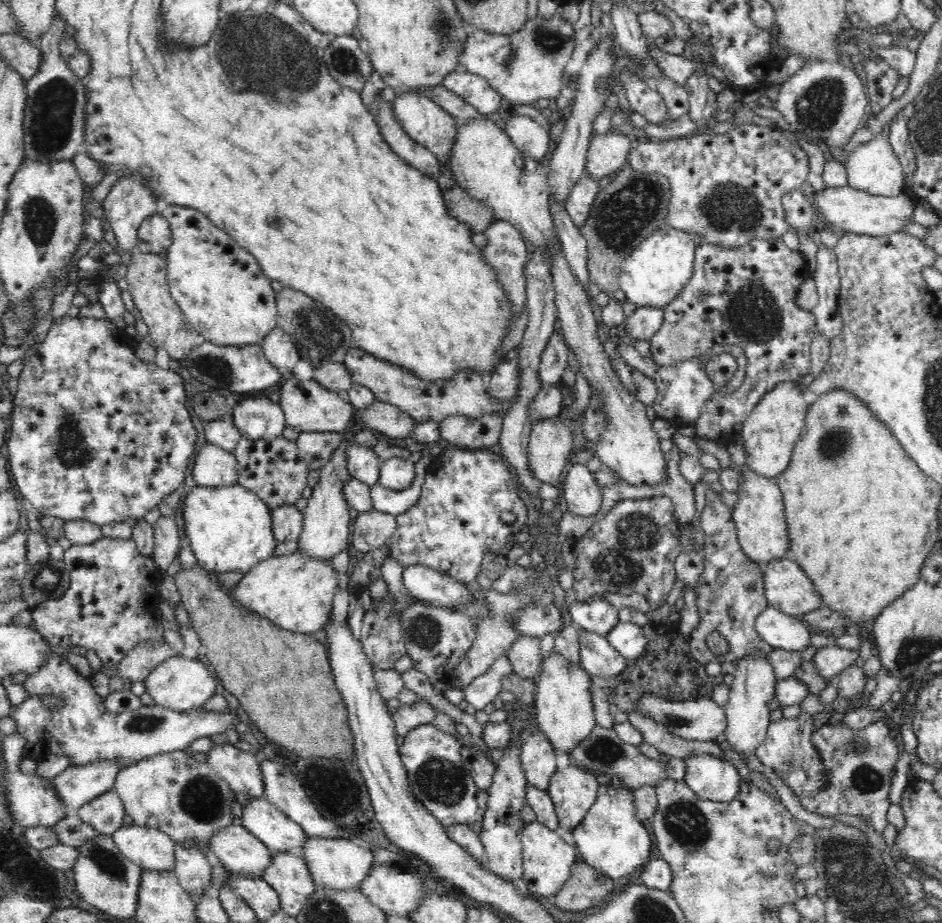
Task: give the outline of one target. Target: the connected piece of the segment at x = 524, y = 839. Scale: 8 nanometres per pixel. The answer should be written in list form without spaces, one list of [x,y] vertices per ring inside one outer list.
[[[538,820],[525,825],[520,840],[523,848],[523,881],[530,894],[543,897],[555,895],[568,880],[572,865],[579,857],[576,848]]]

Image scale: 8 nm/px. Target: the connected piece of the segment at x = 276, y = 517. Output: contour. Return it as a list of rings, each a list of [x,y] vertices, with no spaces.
[[[295,505],[276,507],[271,510],[271,519],[276,545],[299,538],[302,532],[302,512]]]

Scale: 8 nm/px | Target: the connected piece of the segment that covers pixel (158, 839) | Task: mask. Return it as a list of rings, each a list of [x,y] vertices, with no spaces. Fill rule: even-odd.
[[[133,823],[111,834],[120,853],[146,870],[173,870],[174,846],[172,837],[158,829]]]

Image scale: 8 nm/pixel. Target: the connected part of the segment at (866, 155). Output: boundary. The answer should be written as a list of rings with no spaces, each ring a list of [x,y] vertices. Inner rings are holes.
[[[890,122],[872,140],[857,145],[855,150],[848,154],[845,168],[851,188],[865,191],[873,196],[896,197],[904,193],[906,175],[890,145],[889,124]]]

